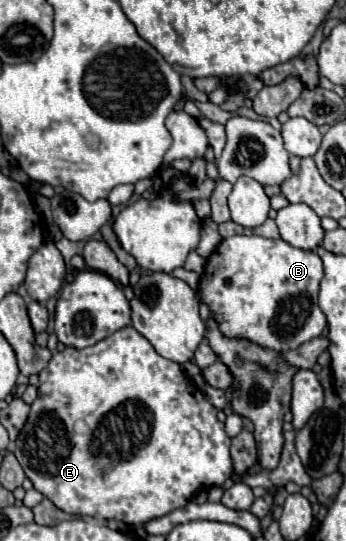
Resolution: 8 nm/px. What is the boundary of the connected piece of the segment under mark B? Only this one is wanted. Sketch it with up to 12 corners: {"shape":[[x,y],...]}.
{"shape":[[224,239],[198,285],[224,337],[276,353],[326,327],[318,253]]}

